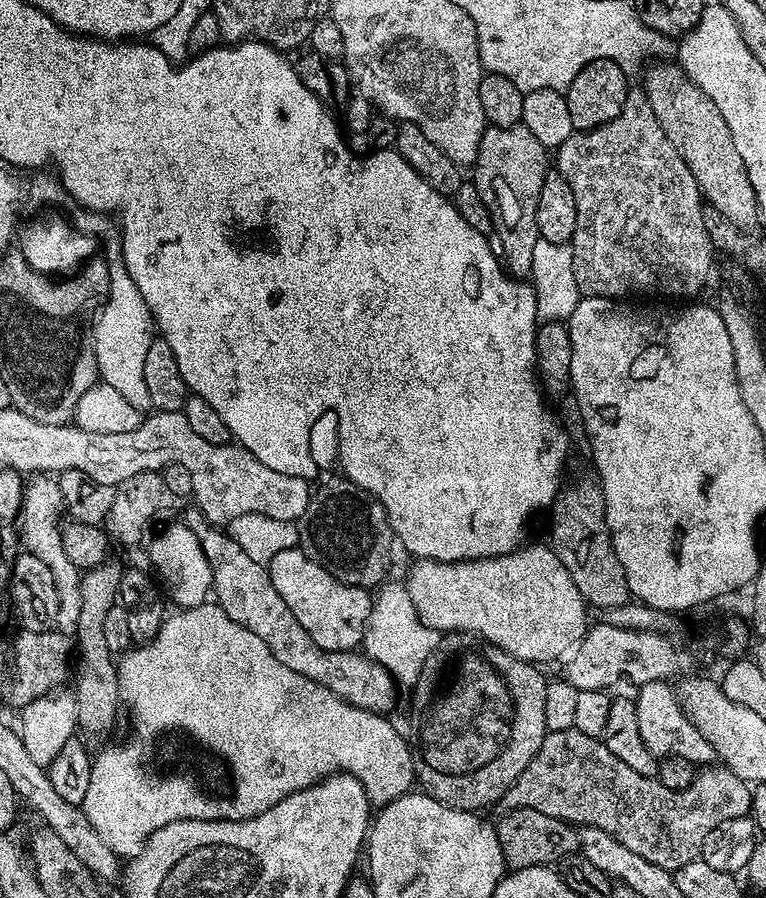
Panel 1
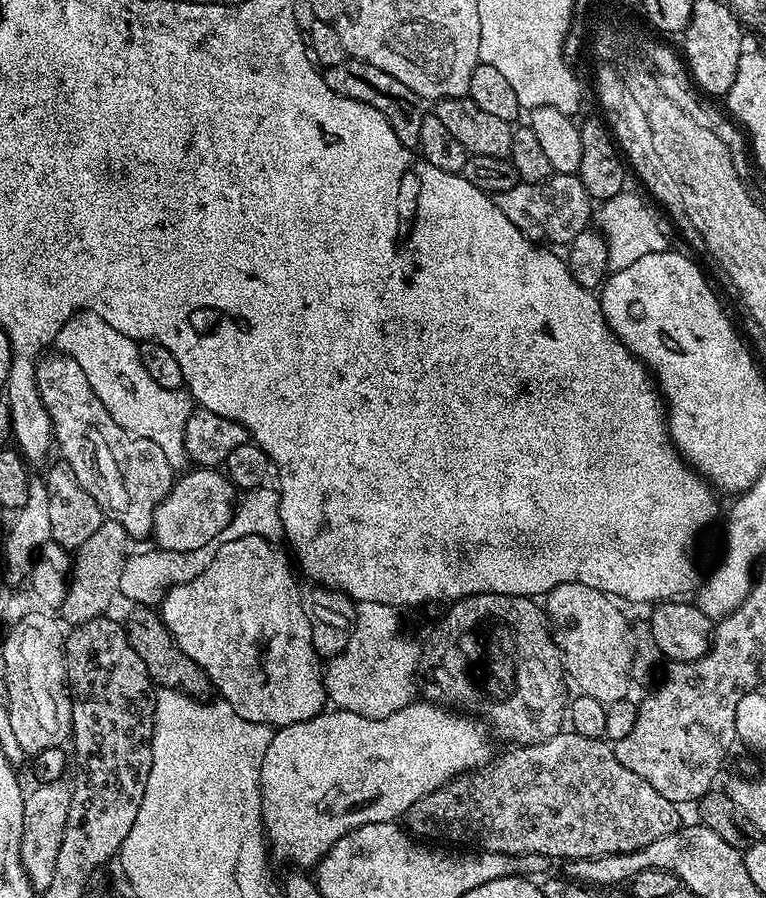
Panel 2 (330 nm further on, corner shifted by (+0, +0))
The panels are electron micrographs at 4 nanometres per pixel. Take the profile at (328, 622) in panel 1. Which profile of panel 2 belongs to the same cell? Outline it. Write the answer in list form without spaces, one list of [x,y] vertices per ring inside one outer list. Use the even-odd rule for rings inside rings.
[[[243,536],[225,544],[216,544],[216,553],[210,562],[210,566],[206,566],[206,570],[199,572],[190,582],[167,589],[164,593],[164,599],[158,605],[158,613],[166,626],[166,630],[172,635],[173,642],[205,671],[211,680],[211,687],[216,692],[217,690],[220,691],[217,693],[239,716],[246,718],[250,722],[267,724],[273,729],[278,729],[285,728],[291,724],[301,724],[325,711],[326,689],[324,687],[322,660],[314,650],[308,612],[304,608],[302,588],[296,585],[297,573],[294,568],[294,573],[292,573],[292,568],[288,565],[289,557],[287,555],[284,557],[272,543],[273,541],[267,536]]]

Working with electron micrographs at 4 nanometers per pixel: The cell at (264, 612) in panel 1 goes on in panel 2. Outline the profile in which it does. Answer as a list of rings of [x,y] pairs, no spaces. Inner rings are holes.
[[[48,354],[37,363],[38,394],[52,419],[52,435],[59,455],[74,470],[78,482],[111,519],[124,527],[129,537],[152,536],[156,507],[174,483],[174,469],[166,462],[162,446],[132,436],[102,406],[86,378],[86,370],[70,357]]]

